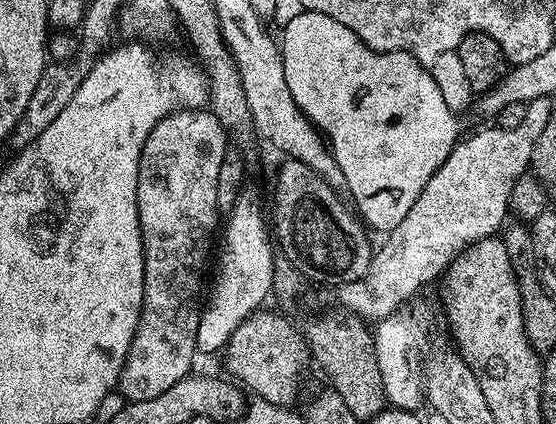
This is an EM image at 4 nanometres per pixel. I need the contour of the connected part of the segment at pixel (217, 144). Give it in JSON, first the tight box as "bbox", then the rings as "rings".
{"bbox":[119,107,227,402],"rings":[[[205,107],[191,109],[180,113],[172,113],[169,117],[159,119],[155,127],[151,127],[151,135],[147,135],[147,143],[141,148],[139,159],[139,175],[137,176],[137,210],[139,211],[139,227],[141,228],[141,242],[143,243],[143,307],[139,315],[139,323],[135,335],[131,339],[131,347],[127,351],[127,359],[121,368],[119,392],[126,402],[155,399],[155,395],[163,395],[167,387],[175,387],[182,379],[190,376],[193,357],[198,356],[197,351],[197,324],[201,318],[203,308],[203,293],[201,297],[201,280],[205,277],[205,264],[209,261],[209,244],[213,241],[213,232],[218,232],[219,210],[215,199],[215,187],[219,183],[219,163],[223,163],[227,148],[227,134],[225,128],[215,119],[215,115]]]}

